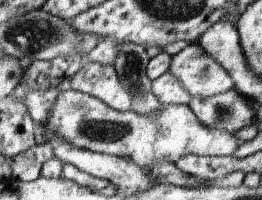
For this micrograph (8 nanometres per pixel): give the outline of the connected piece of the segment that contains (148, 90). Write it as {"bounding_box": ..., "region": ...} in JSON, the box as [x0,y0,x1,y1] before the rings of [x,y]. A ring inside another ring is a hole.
{"bounding_box":[115,42,163,115],"region":[[[123,42],[115,63],[127,91],[134,97],[132,110],[141,115],[157,114],[163,107],[152,90],[152,79],[148,76],[151,58],[145,49],[144,45],[135,42]]]}

